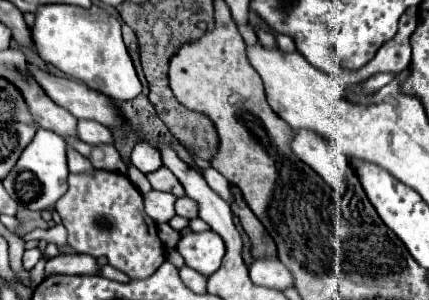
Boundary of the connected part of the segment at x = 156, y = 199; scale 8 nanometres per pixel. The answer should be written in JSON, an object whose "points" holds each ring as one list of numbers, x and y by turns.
{"points":[[157,190,147,192,145,196,145,212,149,214,149,218,153,218,157,224,169,222,175,216,173,204,177,198,173,198,173,194,161,194]]}

